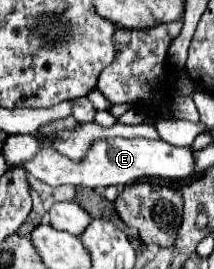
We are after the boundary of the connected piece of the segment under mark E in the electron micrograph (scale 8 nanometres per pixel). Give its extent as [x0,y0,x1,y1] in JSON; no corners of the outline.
[18,137,194,187]

